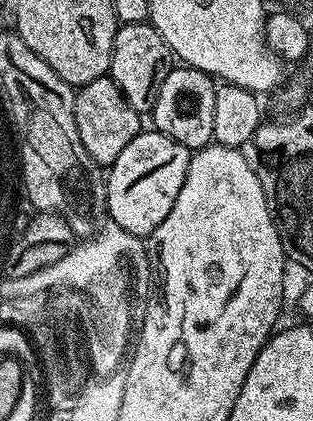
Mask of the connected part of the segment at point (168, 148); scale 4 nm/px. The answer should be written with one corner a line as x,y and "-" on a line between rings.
143,129
108,167
106,212
109,221
124,228
124,232
132,232
138,240
145,234
146,237
153,235
164,216
172,212
180,188
184,188
191,157
192,151
184,144
164,136
159,130

